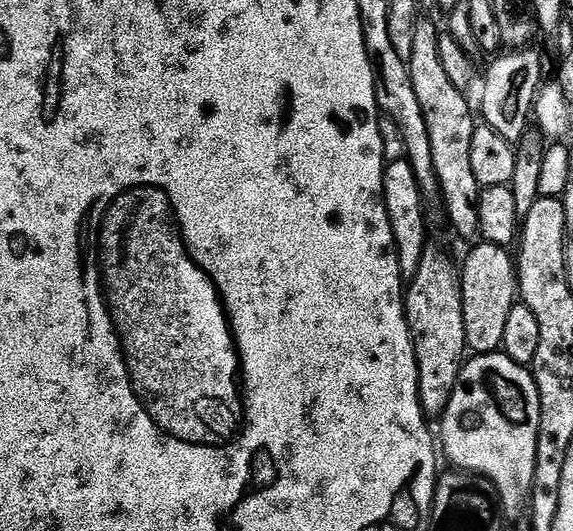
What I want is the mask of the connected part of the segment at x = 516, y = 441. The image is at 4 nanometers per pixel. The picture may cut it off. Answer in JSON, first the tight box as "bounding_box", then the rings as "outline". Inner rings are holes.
{"bounding_box":[442,353,540,508],"outline":[[[505,353],[476,355],[469,358],[461,370],[460,381],[466,383],[476,381],[476,373],[500,373],[500,377],[496,379],[496,387],[498,387],[496,399],[500,403],[498,415],[502,415],[502,421],[496,423],[492,431],[492,423],[488,423],[486,417],[486,425],[482,425],[482,429],[474,429],[465,418],[468,415],[470,397],[452,397],[448,403],[448,410],[442,416],[443,454],[445,451],[449,461],[454,466],[461,467],[464,473],[471,473],[473,476],[487,480],[505,508],[520,507],[523,503],[525,506],[532,498],[532,487],[535,485],[535,465],[540,440],[540,390],[536,384],[535,374],[529,368],[516,364]],[[516,419],[520,419],[518,425]]]}

